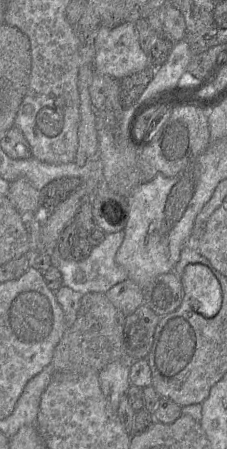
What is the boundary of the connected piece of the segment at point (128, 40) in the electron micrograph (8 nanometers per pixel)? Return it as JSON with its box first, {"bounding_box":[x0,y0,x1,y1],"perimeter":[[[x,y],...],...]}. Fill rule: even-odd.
{"bounding_box":[92,22,150,80],"perimeter":[[[123,22],[115,27],[101,28],[94,36],[92,67],[95,72],[121,80],[149,66],[150,56],[140,46],[134,23]]]}

